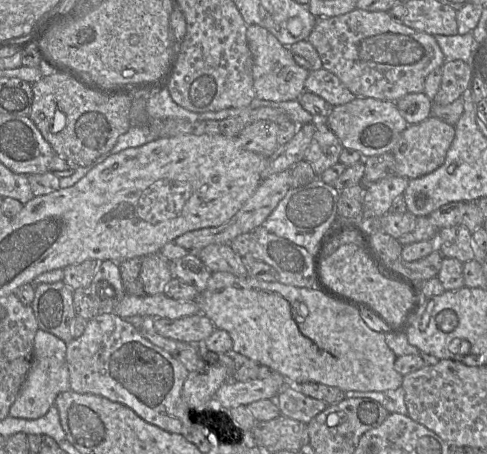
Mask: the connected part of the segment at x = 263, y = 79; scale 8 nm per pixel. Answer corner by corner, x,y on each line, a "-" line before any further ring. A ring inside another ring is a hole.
250,24
246,30
246,38
253,58
252,76
256,98
274,102
298,99
305,91
309,71
298,65
288,47
280,43
266,28

